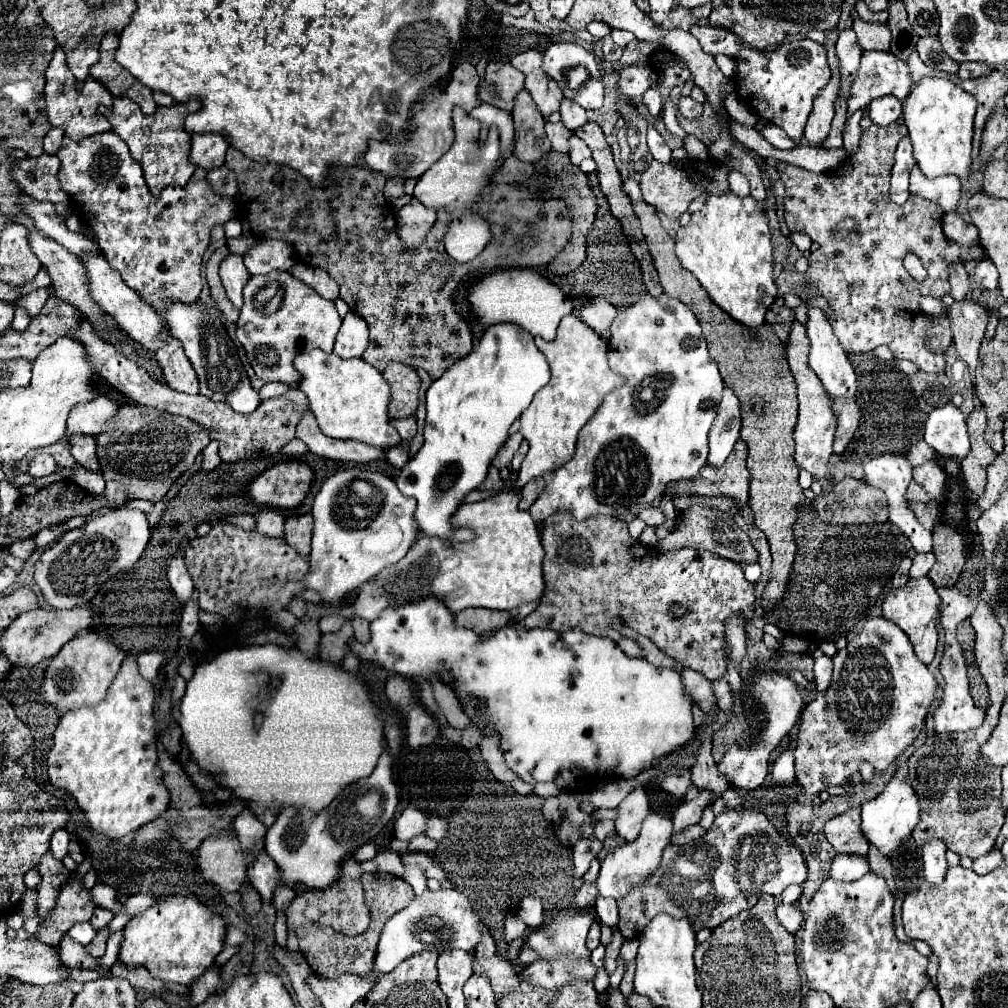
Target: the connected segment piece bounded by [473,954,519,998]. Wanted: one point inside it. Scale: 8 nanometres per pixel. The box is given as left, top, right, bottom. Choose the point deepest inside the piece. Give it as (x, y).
(504, 979)

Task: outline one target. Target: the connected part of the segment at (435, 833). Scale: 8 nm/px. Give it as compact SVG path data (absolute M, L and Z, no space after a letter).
M431 816L429 820L427 820L427 824L429 826L425 826L425 836L429 836L429 838L433 838L433 840L441 840L443 838L443 834L445 834L445 830L447 830L447 822L443 820L443 818L437 818L437 816Z

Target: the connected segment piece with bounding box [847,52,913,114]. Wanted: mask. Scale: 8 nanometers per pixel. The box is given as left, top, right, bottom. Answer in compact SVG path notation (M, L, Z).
M863 52L861 70L857 72L853 98L847 102L847 112L855 112L855 88L857 96L861 96L861 106L865 106L885 94L893 94L903 100L911 90L911 84L913 82L903 60L899 60L891 52Z

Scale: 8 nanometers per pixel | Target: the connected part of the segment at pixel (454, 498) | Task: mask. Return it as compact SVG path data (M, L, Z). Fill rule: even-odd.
M501 322L489 326L481 336L479 344L463 358L459 358L451 368L445 370L441 378L437 378L427 390L427 420L425 420L425 442L421 450L399 470L395 484L401 494L413 496L417 500L415 518L421 534L439 536L447 540L465 542L471 534L469 530L459 530L449 524L451 514L463 502L465 494L475 490L487 476L487 466L491 464L497 450L507 440L509 426L521 416L525 406L533 400L533 396L549 382L549 366L545 356L537 350L533 336L527 334L521 326L511 322ZM443 478L451 478L451 486L439 488Z

